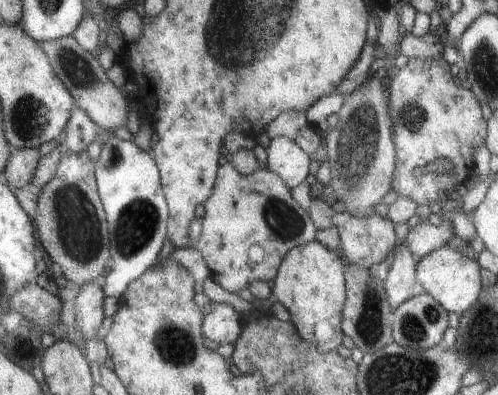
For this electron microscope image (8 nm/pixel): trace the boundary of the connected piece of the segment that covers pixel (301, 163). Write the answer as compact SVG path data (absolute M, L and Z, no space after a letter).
M288 137L271 139L267 147L267 166L277 172L290 189L300 186L310 174L310 158Z

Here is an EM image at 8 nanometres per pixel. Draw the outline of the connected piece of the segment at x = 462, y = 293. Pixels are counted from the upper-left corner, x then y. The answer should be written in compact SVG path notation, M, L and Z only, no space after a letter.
M448 244L442 245L417 261L415 279L417 280L417 291L432 295L446 310L459 316L468 312L481 296L482 277L475 257L470 256L467 252L459 253Z

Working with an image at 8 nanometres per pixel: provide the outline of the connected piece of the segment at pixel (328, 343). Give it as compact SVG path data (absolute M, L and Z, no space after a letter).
M312 241L308 244L296 245L284 258L271 289L272 299L283 304L292 322L298 322L298 330L302 330L302 338L310 338L310 342L318 342L322 350L330 352L342 344L340 320L343 320L342 308L345 308L346 289L344 286L344 266L338 254L330 252L322 243Z

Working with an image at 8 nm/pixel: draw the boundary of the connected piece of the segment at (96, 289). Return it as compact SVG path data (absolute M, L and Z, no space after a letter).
M92 282L81 286L75 303L75 319L77 328L85 339L95 339L96 334L102 330L106 320L106 294L99 282Z

